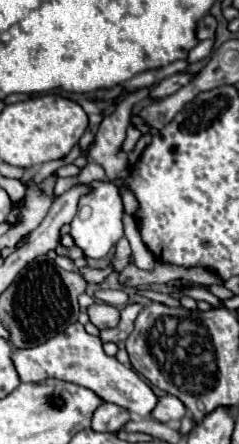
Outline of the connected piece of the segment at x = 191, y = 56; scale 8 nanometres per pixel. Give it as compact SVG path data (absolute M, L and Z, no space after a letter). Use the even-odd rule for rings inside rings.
M207 39L207 41L199 41L191 51L188 53L187 61L189 63L195 63L195 61L201 61L205 59L209 53L211 53L211 47L213 47L213 39Z

